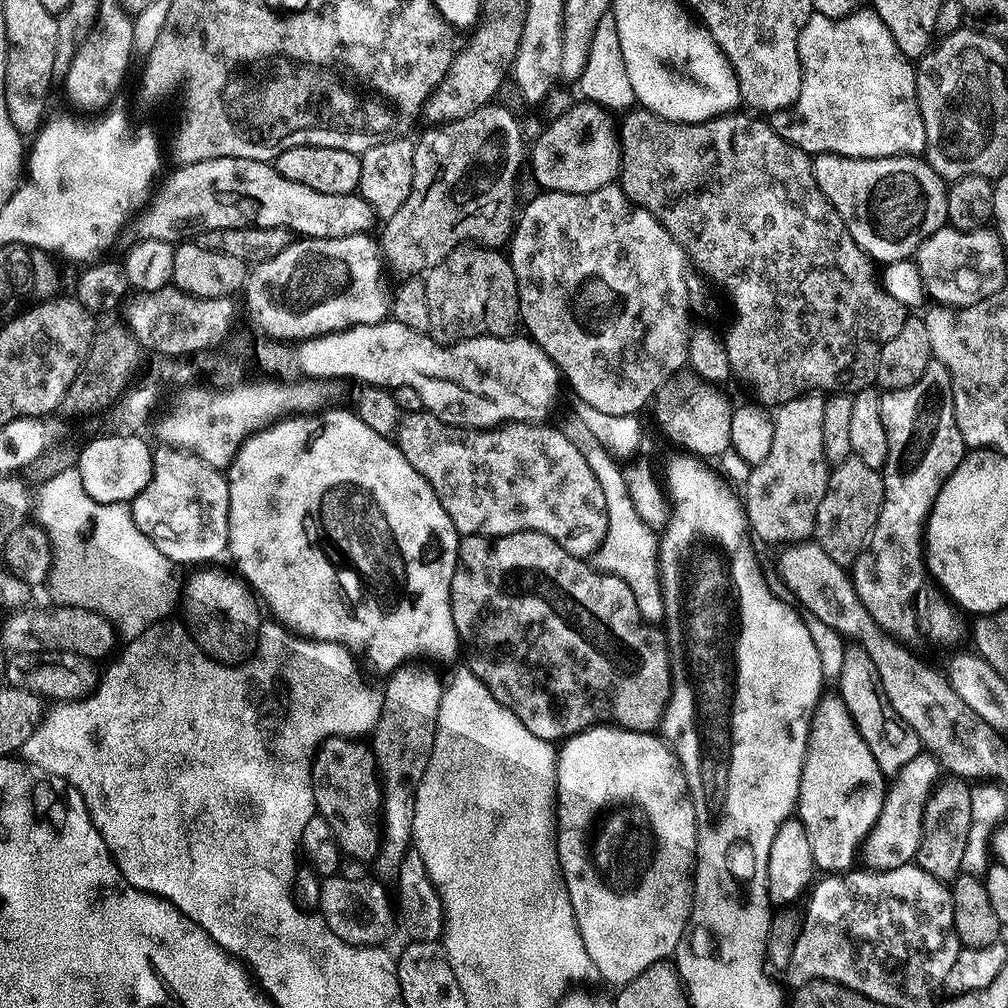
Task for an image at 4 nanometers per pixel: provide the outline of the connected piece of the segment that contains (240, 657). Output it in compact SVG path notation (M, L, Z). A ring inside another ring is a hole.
M204 566L193 571L196 573L189 578L184 594L182 590L182 602L184 598L189 614L197 616L204 623L191 625L190 632L196 645L213 660L232 666L249 659L258 640L262 617L256 610L257 601L247 583L237 578L231 571L223 572L216 567L220 566Z

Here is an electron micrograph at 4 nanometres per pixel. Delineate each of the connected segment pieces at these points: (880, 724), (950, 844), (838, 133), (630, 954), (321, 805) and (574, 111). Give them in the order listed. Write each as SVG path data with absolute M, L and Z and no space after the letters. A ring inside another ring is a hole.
M848 646L842 661L842 670L838 679L838 694L842 698L858 734L866 742L870 754L874 754L874 762L878 762L884 774L895 774L910 762L910 758L921 755L922 745L918 734L894 710L878 678L878 670L874 662L870 662L870 654L858 646Z
M948 778L937 783L924 807L924 833L915 863L936 880L951 882L961 875L962 854L970 829L970 802L972 788L959 778Z
M861 6L837 20L813 12L798 34L798 58L802 70L800 93L790 111L771 117L776 132L796 148L815 158L838 154L850 158L886 158L920 154L926 149L926 126L916 97L916 70L913 61L898 50L894 34L878 18L875 8Z
M597 726L585 732L577 732L559 745L556 753L556 860L560 863L560 874L586 946L586 954L592 959L592 967L608 984L623 986L651 964L671 957L688 931L688 918L692 915L692 889L694 887L694 865L696 862L696 815L692 793L688 791L686 774L680 759L659 735L650 732L629 732L615 726Z
M333 736L325 740L310 761L312 793L319 816L326 818L345 857L375 861L382 839L382 789L372 749L360 738Z
M576 102L570 110L562 113L562 115L551 121L549 128L541 134L536 140L536 145L530 148L530 168L532 164L532 176L541 185L539 186L545 192L561 192L562 194L590 194L599 188L607 188L620 175L620 161L622 159L622 144L618 139L618 132L612 129L612 120L609 109L601 107L593 102Z

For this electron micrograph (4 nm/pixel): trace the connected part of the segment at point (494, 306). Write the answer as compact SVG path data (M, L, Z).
M487 246L455 248L442 263L428 269L424 284L429 298L428 332L437 344L447 346L475 336L507 338L517 331L520 299L512 261L503 251Z

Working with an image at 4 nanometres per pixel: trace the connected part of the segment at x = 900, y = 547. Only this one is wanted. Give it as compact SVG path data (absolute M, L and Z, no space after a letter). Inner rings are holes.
M935 358L926 366L926 374L914 382L914 386L906 386L902 390L880 392L882 406L882 426L886 426L888 435L888 457L882 469L884 478L884 501L878 514L878 522L874 526L868 543L856 563L851 565L850 575L862 606L878 622L889 636L904 638L916 632L916 616L924 620L928 628L928 636L936 644L952 644L959 638L956 628L948 628L943 632L936 628L940 624L940 612L932 605L932 600L924 596L924 576L926 580L926 560L924 554L924 526L928 523L928 512L940 493L940 487L954 474L954 470L962 462L966 454L966 445L958 430L958 422L954 414L954 392L952 391L952 375L942 362Z

